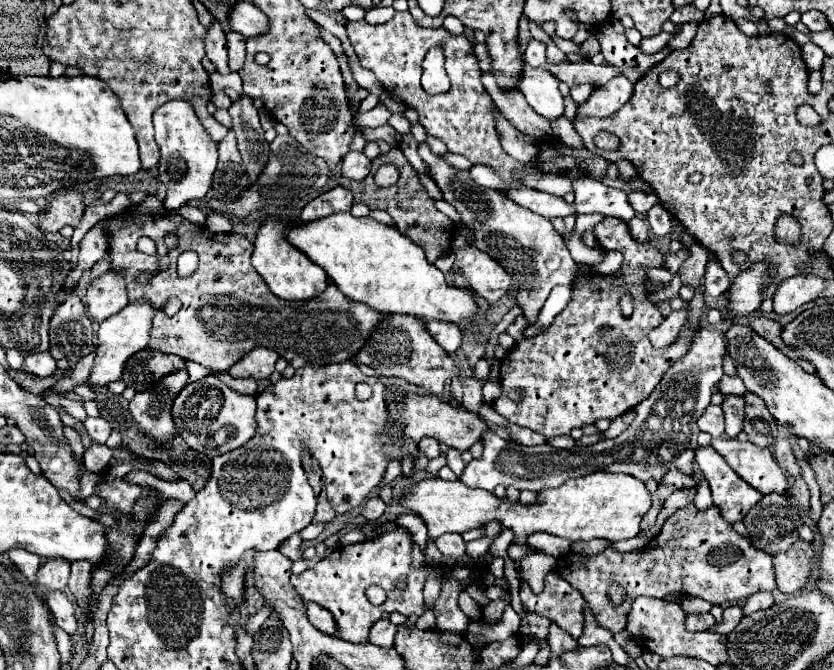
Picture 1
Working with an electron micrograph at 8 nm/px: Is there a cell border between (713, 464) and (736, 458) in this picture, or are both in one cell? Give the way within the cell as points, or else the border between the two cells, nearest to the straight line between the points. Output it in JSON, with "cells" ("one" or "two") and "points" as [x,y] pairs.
{"cells":"two","points":[[710,445],[723,456],[727,464],[747,484],[750,484],[762,495]]}

